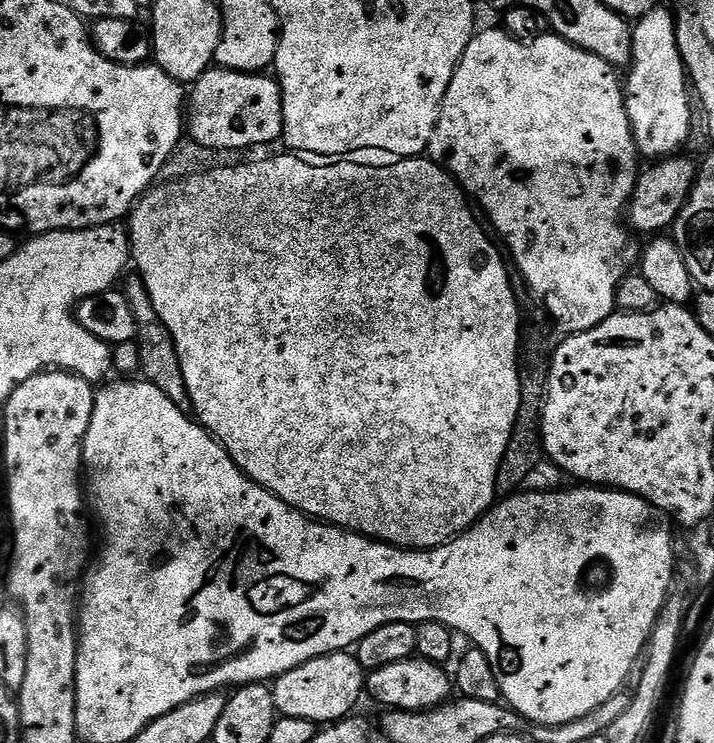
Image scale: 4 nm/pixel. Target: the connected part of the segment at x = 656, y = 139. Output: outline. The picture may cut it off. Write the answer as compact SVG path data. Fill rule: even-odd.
M667 7L664 8L651 8L645 16L635 21L632 30L632 62L626 72L628 80L626 76L623 85L626 114L637 153L641 157L665 158L677 155L692 132L693 101L690 99L684 59L678 50L676 18Z

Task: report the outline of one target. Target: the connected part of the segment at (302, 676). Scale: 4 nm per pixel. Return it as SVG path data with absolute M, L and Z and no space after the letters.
M342 651L319 656L277 677L273 696L277 711L288 717L306 718L317 724L331 724L347 717L366 688L366 672L353 653Z

